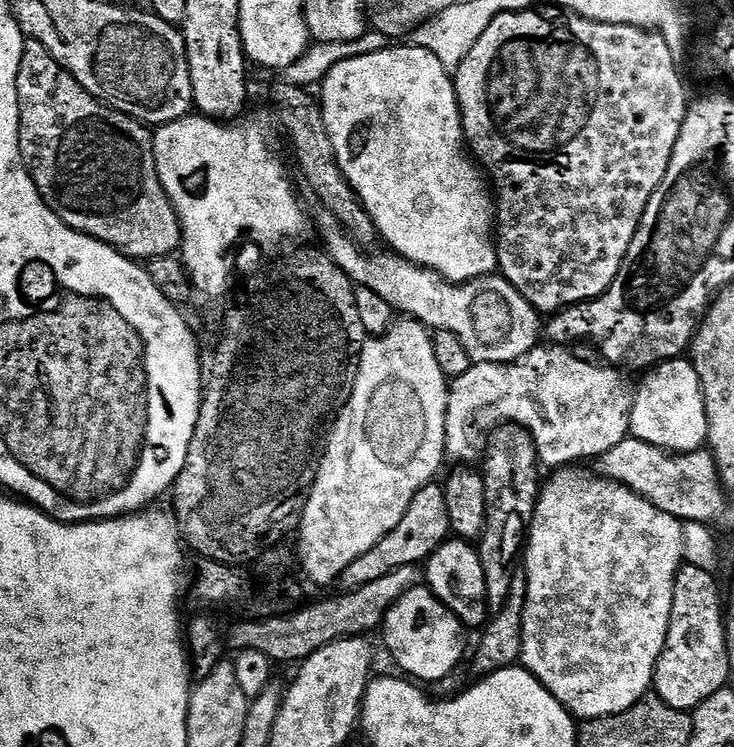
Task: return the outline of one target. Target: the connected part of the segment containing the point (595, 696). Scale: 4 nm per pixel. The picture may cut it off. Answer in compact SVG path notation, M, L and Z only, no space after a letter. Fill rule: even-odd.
M564 466L553 471L552 481L543 485L540 499L536 501L536 513L532 515L532 527L526 537L526 547L522 552L522 571L526 578L526 598L522 618L522 650L519 663L532 673L534 679L558 702L567 708L573 717L581 721L593 720L599 716L613 716L630 710L640 697L653 687L656 674L656 660L666 640L670 614L674 604L674 582L676 573L685 563L685 525L676 517L663 512L651 504L647 498L632 492L627 485L607 478L603 474L587 472L584 466Z

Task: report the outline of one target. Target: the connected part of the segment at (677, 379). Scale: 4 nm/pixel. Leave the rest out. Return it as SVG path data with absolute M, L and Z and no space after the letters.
M691 359L666 360L643 373L644 381L634 388L632 411L628 423L631 435L642 442L670 452L694 452L701 449L708 438L708 423L704 396L700 393L700 379Z

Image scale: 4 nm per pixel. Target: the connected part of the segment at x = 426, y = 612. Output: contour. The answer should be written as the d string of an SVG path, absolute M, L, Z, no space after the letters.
M417 586L403 592L393 602L392 607L384 613L382 623L384 640L388 643L388 648L392 651L393 658L409 672L405 672L409 677L420 682L425 682L424 680L440 680L447 672L455 670L456 663L460 660L460 631L462 631L460 619L427 586Z

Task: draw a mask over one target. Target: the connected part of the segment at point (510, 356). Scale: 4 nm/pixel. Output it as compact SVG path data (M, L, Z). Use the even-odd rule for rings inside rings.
M321 214L316 224L324 235L326 251L332 261L351 278L353 285L368 287L371 292L378 294L393 310L400 314L407 314L411 319L420 321L425 328L436 332L449 332L454 334L466 346L470 358L482 364L508 364L511 360L525 356L527 352L537 347L539 336L542 336L541 313L533 306L519 290L503 275L489 274L479 276L477 280L468 280L464 284L453 284L429 268L422 268L419 264L410 262L404 256L393 252L363 256L361 245L357 244L351 236L347 235L335 217Z

